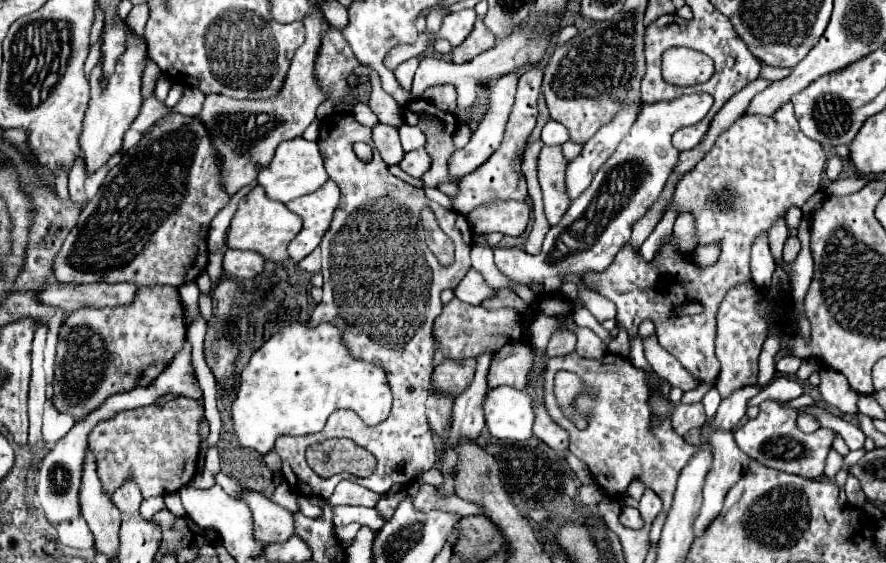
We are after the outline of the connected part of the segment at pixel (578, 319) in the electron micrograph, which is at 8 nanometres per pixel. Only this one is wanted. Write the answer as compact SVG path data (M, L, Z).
M582 307L574 311L573 318L578 326L590 328L598 336L600 336L603 341L608 342L611 340L610 332L604 329L603 326L586 308Z

